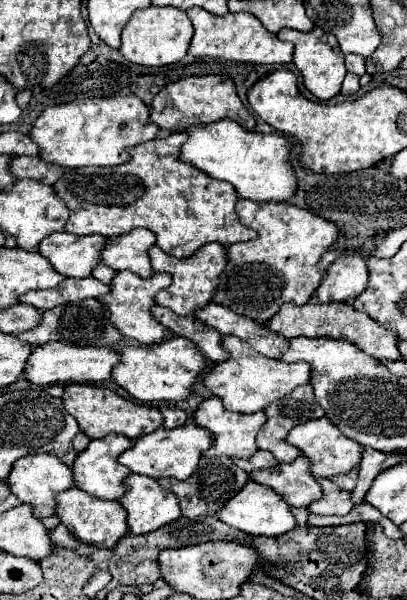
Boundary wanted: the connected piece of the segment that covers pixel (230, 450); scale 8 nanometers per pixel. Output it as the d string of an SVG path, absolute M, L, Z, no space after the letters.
M208 398L204 400L196 414L194 420L198 426L210 430L214 434L214 444L212 444L212 452L216 456L230 456L230 458L242 458L242 460L250 460L252 454L258 450L256 446L256 434L262 428L262 424L266 424L266 416L264 412L256 412L256 414L242 414L242 412L230 412L224 408L220 398Z

